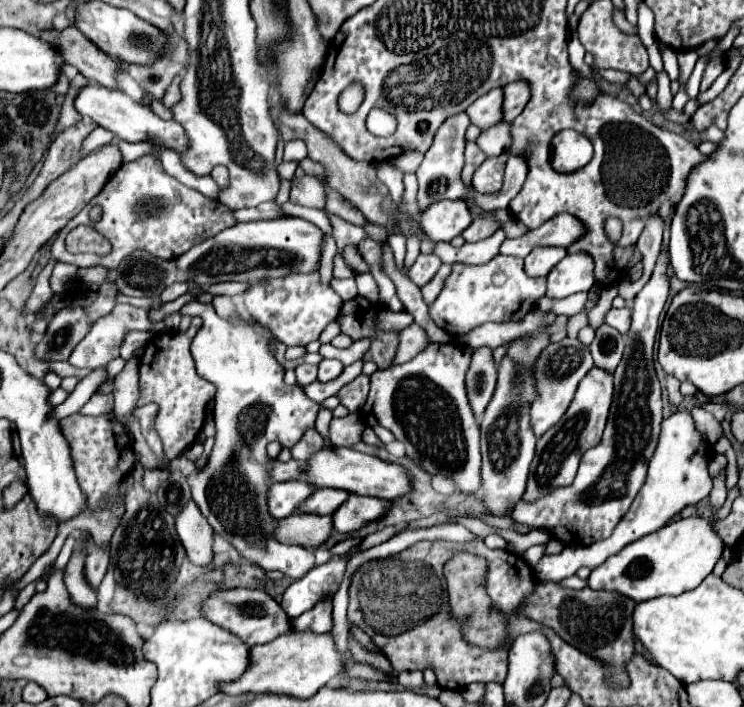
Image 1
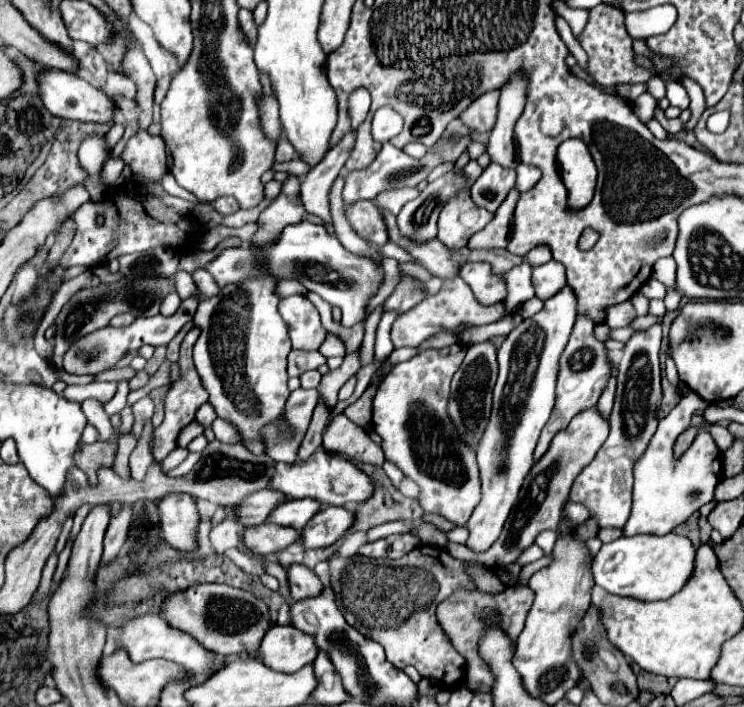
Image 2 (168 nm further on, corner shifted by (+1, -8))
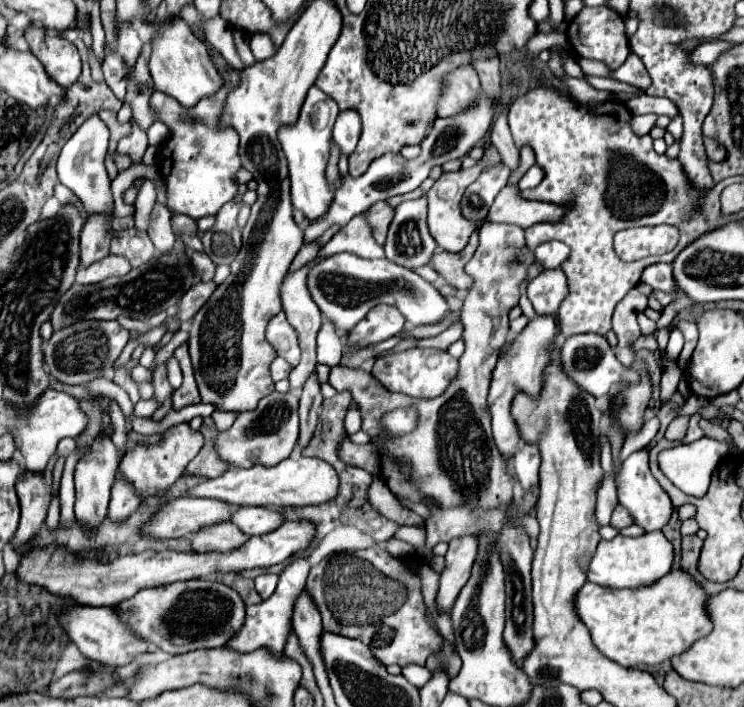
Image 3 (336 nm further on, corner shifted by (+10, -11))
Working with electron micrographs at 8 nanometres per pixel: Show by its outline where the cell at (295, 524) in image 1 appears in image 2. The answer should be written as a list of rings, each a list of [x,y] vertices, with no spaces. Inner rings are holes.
[[[263,523],[259,527],[245,529],[245,545],[251,551],[257,551],[261,555],[283,551],[289,545],[299,543],[299,541],[301,541],[301,531],[287,529],[277,523]]]

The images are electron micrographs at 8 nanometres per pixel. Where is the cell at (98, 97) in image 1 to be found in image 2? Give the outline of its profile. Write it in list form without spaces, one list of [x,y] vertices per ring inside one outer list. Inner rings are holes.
[[[49,69],[43,75],[39,75],[39,85],[41,85],[41,99],[55,117],[83,121],[83,123],[111,123],[115,119],[117,111],[115,101],[97,87],[93,87],[91,83],[87,83],[85,79],[77,77],[75,73]]]

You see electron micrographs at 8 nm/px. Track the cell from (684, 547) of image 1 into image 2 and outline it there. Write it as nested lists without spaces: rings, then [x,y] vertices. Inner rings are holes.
[[[667,533],[663,537],[657,535],[621,537],[599,549],[591,563],[591,569],[595,583],[613,595],[631,597],[643,603],[661,601],[679,593],[679,589],[683,589],[685,583],[693,577],[695,547],[689,537],[677,533]]]

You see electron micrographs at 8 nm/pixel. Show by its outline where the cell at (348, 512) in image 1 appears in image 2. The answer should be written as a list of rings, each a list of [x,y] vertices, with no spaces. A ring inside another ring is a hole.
[[[323,507],[309,523],[303,527],[303,545],[309,549],[319,549],[339,541],[355,523],[355,511],[347,507]]]

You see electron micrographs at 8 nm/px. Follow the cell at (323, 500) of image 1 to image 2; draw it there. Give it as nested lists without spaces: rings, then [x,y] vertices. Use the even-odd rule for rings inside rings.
[[[299,499],[299,501],[285,501],[279,509],[275,509],[275,513],[271,513],[269,521],[277,523],[277,525],[287,525],[293,529],[303,529],[309,519],[321,511],[319,501],[311,501],[311,499]]]

